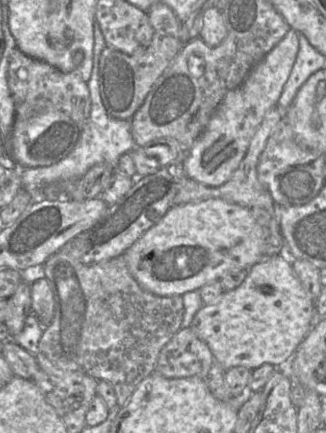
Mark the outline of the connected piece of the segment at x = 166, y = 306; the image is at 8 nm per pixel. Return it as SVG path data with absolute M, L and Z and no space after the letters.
M57 251L42 266L54 298L54 316L44 329L35 359L47 375L74 371L105 380L113 387L117 405L124 406L139 383L155 371L162 347L181 329L184 305L181 295L158 296L144 290L131 275L124 254L99 262L84 264Z

